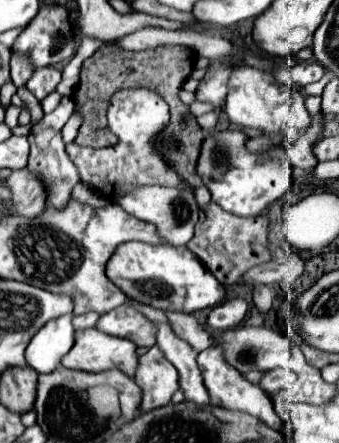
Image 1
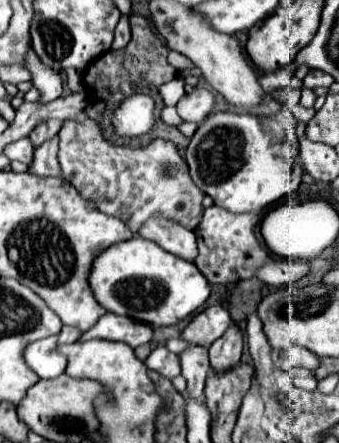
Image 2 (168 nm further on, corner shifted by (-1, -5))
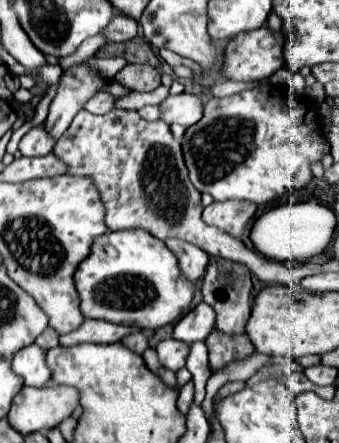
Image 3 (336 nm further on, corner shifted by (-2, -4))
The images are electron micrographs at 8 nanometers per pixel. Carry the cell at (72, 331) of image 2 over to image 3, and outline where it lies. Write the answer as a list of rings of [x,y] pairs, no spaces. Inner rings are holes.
[[[46,328],[46,330],[36,338],[36,344],[38,344],[42,350],[50,350],[50,348],[58,346],[58,332],[52,332],[52,328]]]

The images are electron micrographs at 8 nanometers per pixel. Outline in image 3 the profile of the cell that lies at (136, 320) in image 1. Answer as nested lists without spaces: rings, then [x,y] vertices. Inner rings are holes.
[[[84,320],[76,330],[62,334],[60,344],[62,346],[74,346],[80,342],[112,344],[112,342],[120,342],[130,332],[132,332],[132,328],[122,326],[122,324],[112,324],[112,322],[104,322],[104,320]]]

